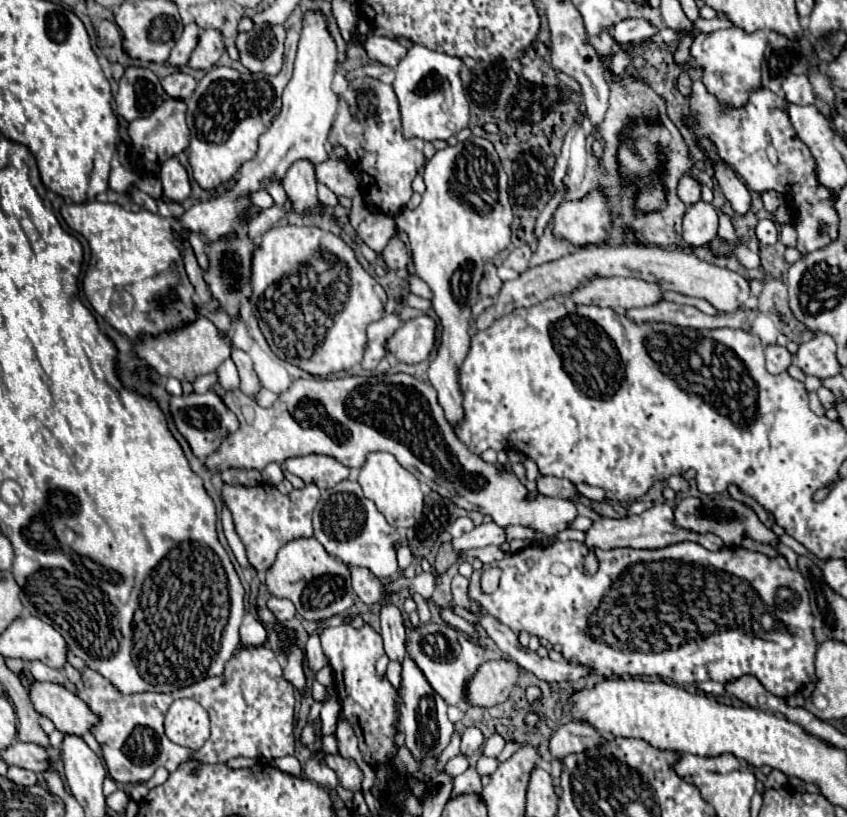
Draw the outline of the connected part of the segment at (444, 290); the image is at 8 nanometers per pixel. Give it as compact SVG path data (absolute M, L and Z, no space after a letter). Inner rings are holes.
M469 136L457 146L437 150L423 166L427 190L415 210L403 210L395 216L399 228L409 236L413 264L417 276L433 290L433 310L441 318L443 334L435 360L429 366L429 382L437 390L439 406L451 426L457 426L463 412L463 392L459 386L459 368L469 352L469 320L471 306L477 302L477 284L483 276L483 266L495 252L505 250L511 242L511 202L507 194L507 174L493 144L479 136ZM495 198L499 198L495 202ZM491 202L495 202L491 206ZM491 206L491 210L487 210Z

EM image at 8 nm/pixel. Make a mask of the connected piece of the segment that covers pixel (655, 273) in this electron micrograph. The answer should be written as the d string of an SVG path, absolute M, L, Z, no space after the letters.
M629 244L629 246L589 246L579 248L573 254L567 254L559 260L545 262L535 268L527 268L511 282L503 282L501 292L497 294L493 306L485 308L477 320L475 328L485 330L495 320L507 316L511 310L519 306L533 306L547 298L567 298L577 288L587 286L591 280L601 276L633 276L643 278L647 282L659 282L663 290L673 290L685 296L705 298L719 312L731 312L735 306L743 306L749 298L749 282L727 268L719 268L699 260L695 254L687 254L679 248L661 248L661 246L645 246L645 244Z

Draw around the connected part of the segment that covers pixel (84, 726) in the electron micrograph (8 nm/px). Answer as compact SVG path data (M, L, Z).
M33 682L29 696L35 710L53 720L55 728L61 732L81 736L99 724L99 716L65 686L51 682Z

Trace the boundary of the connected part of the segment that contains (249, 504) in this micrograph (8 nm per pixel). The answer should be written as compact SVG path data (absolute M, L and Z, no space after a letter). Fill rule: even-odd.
M225 484L221 488L221 498L233 516L235 532L239 534L241 542L245 544L249 564L255 570L265 572L267 566L271 566L271 562L275 562L277 550L281 546L285 546L289 540L313 536L311 514L319 500L317 486L307 484L305 488L293 490L291 494L281 494L275 486L269 486L269 484L259 484L253 488Z

